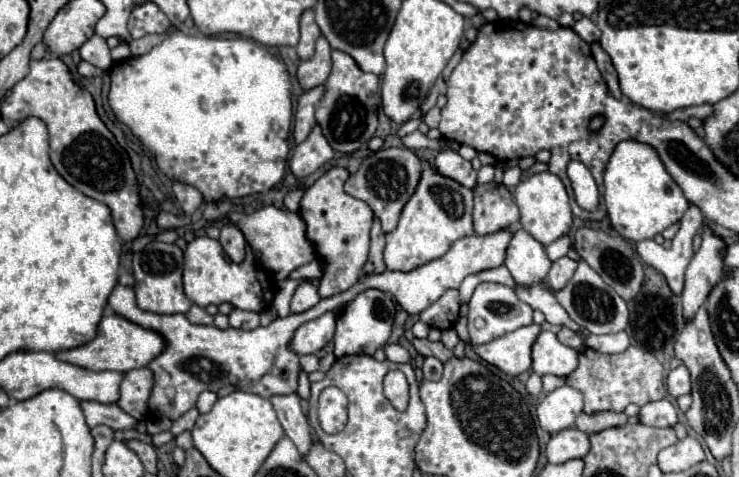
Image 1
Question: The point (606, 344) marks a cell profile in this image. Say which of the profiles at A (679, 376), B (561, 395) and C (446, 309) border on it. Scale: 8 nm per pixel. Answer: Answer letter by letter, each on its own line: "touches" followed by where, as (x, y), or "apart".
A: apart
B: apart
C: apart

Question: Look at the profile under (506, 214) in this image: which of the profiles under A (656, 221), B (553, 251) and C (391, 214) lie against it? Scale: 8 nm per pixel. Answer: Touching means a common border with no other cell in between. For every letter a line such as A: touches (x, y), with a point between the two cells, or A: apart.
A: apart
B: apart
C: apart

